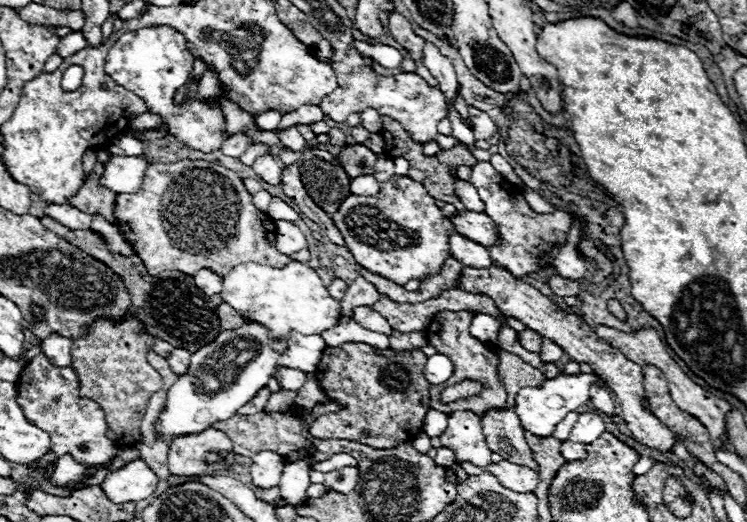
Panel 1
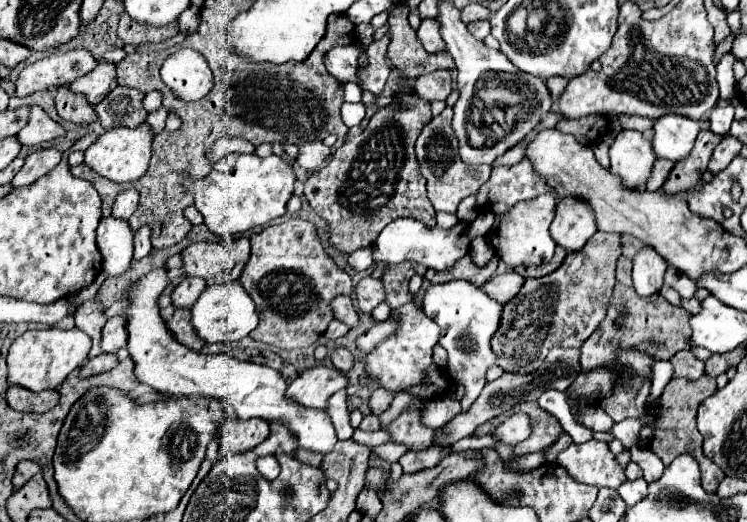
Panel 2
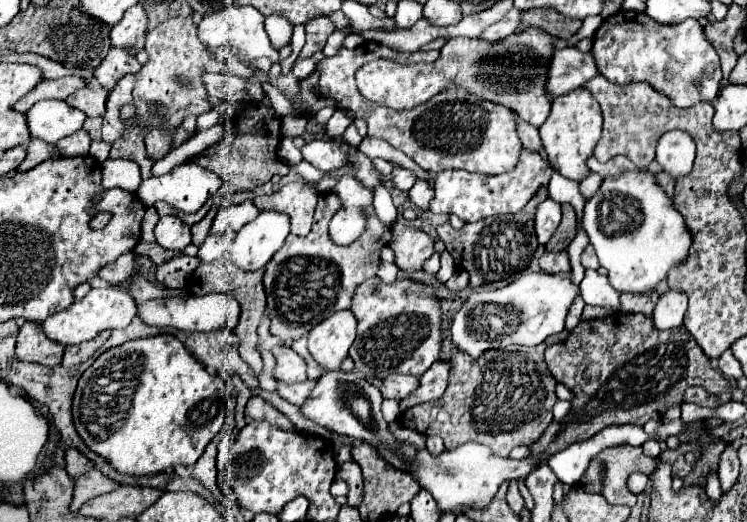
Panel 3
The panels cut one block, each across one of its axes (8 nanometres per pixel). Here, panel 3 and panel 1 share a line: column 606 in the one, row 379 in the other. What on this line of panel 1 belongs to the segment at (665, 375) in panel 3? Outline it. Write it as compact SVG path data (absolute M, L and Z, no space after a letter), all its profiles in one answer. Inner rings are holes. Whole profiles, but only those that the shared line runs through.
M362 342L326 346L314 374L316 374L320 388L336 404L346 404L346 408L318 416L308 426L308 434L320 440L328 440L328 438L352 440L352 442L360 442L360 444L374 446L374 448L394 448L401 442L412 440L420 432L422 420L430 408L428 406L430 382L424 378L424 364L426 364L426 354L420 348L412 352L396 352L392 348L378 350Z

